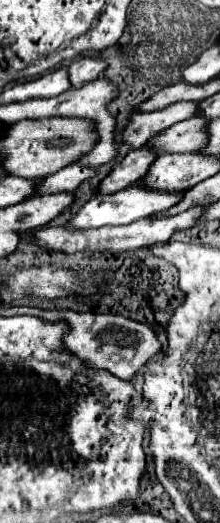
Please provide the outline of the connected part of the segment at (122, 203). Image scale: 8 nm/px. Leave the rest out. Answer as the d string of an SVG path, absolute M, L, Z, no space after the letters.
M131 185L123 191L117 191L117 193L111 193L111 195L95 195L93 199L89 199L71 219L69 219L69 225L75 227L75 229L97 229L97 227L119 227L119 225L129 225L137 219L143 219L143 217L149 217L157 211L163 211L175 203L179 203L179 197L183 193L177 193L177 195L161 195L161 193L155 193L155 191L149 191L141 185Z

